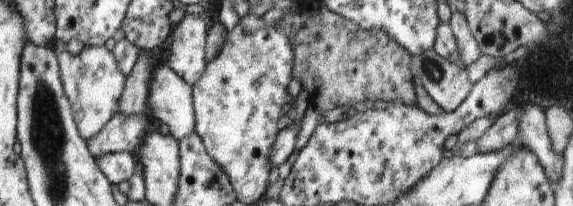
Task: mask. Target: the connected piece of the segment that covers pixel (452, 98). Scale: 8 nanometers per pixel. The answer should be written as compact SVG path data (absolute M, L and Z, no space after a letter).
M433 48L413 55L411 71L430 98L447 113L457 109L472 88L466 68L444 60Z

